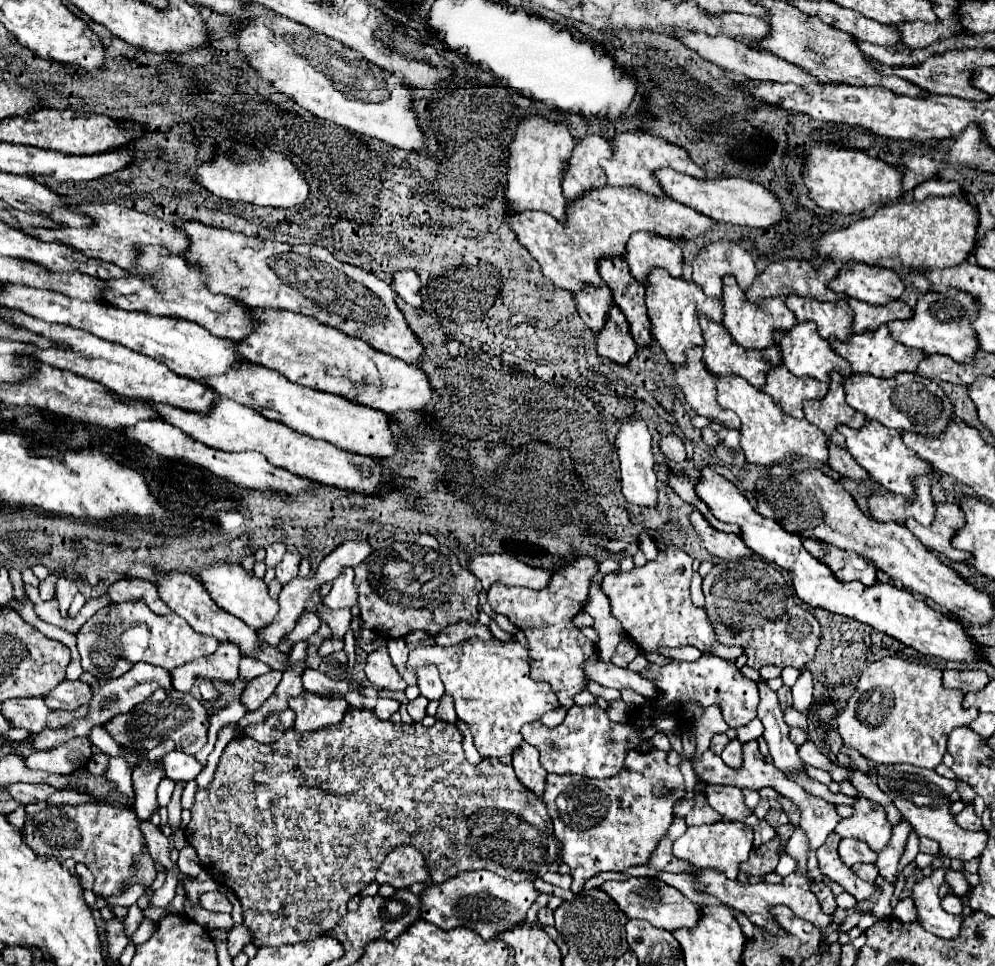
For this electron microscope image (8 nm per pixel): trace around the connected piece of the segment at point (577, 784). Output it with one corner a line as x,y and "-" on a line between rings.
630,750
624,762
624,768
606,780
592,780
580,776
562,776
548,774
544,802
548,806
548,814
554,822
554,834
562,842
562,860
570,866
572,876
572,892
580,892
584,882
600,872
624,872
630,866
646,864
660,844
660,840
668,834
670,824
674,822
674,804
686,794
684,778
678,766
670,766
666,762
666,754
662,750
652,750
648,754
638,754

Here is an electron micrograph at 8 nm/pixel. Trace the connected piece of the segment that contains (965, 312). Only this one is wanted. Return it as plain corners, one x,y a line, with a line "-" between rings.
950,290
950,294
928,292
918,298
912,320
892,320
888,322
888,330
896,342
908,348
924,350
924,354
944,354
956,362
970,362
970,358
974,358
974,350
978,350
978,342
974,342
974,330
970,326
972,320
974,302
970,302
966,294
958,294
958,290

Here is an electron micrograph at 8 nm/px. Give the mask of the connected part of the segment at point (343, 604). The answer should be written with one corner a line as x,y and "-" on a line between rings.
342,568
340,576
334,580
334,586
328,596
324,596
324,604
332,610
352,608
356,604
356,588
354,588
354,570

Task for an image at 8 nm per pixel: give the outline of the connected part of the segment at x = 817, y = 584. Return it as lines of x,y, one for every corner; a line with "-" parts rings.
704,468
702,478
696,484
696,494
718,520
738,524
742,528
742,540
750,550
784,568
794,582
794,590
798,598
808,606
818,606
828,612
864,622
874,630
884,632
906,646
912,646
920,654
938,656
944,660
958,660
958,662
978,660
978,646
964,632
964,628
958,622
954,622
950,616
932,610
924,600
920,600
918,596
910,594
904,588
898,590
894,584
876,582
874,588
872,586
866,588
860,582
840,582
826,564
822,564
820,560
816,560
812,554
806,552
798,536
782,530
782,526
778,526
776,522
762,518
752,508
752,504
738,492
738,488
726,478
722,478
720,474
716,474
714,470

